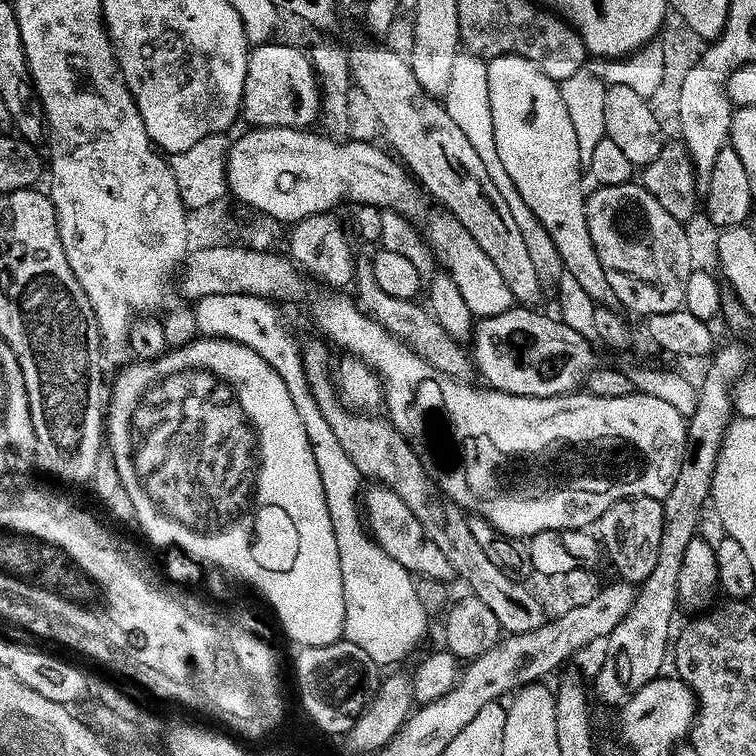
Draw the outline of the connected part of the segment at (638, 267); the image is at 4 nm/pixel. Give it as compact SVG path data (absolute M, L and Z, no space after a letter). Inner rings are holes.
M629 182L618 186L596 186L593 189L593 192L591 189L587 193L584 201L590 242L594 242L594 250L598 250L602 266L612 273L608 281L617 301L632 312L641 312L644 318L677 311L686 298L686 282L694 271L692 244L684 233L685 225L676 220L674 214L668 213L662 202L658 202L658 198L644 188L643 183Z

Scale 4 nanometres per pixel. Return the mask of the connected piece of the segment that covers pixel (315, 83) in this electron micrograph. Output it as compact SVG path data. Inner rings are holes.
M275 42L257 43L251 49L240 110L245 125L254 128L307 129L322 112L322 87L312 57L300 48Z

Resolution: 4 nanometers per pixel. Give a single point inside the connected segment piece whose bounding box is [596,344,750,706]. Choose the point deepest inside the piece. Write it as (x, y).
(636, 646)

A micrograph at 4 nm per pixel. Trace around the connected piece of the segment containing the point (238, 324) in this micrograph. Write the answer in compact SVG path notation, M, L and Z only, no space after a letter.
M214 294L204 296L195 301L194 311L198 322L200 336L219 336L225 340L237 340L240 344L250 346L262 357L267 364L274 369L286 382L286 390L306 426L308 441L312 444L314 462L318 462L318 470L322 478L322 490L326 494L326 506L330 510L332 533L338 546L338 558L342 566L342 590L344 591L344 634L343 639L354 642L370 654L370 658L377 666L392 664L395 660L404 660L420 644L424 631L428 628L429 613L425 612L422 602L418 602L416 593L416 580L412 573L407 572L382 546L378 546L372 539L365 521L362 519L362 477L360 472L350 462L350 454L342 450L338 438L334 438L334 430L330 430L330 422L322 418L322 410L318 410L318 402L314 402L312 388L304 373L304 363L300 357L301 345L292 341L290 333L284 329L280 321L280 312L277 305L271 299L250 294Z

